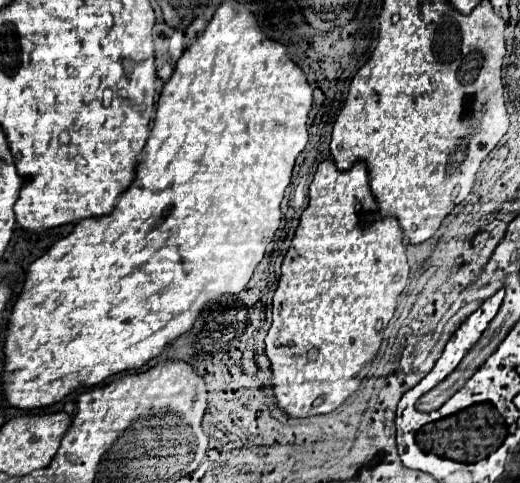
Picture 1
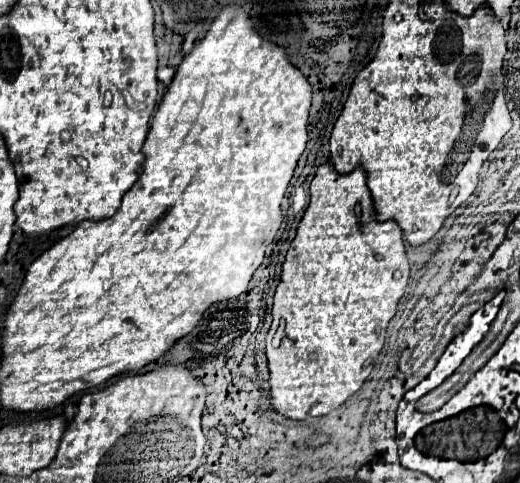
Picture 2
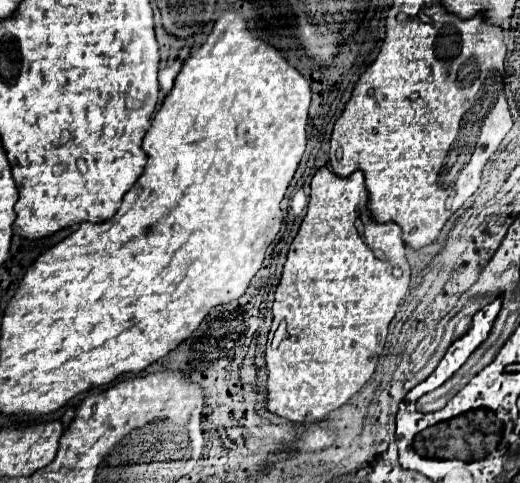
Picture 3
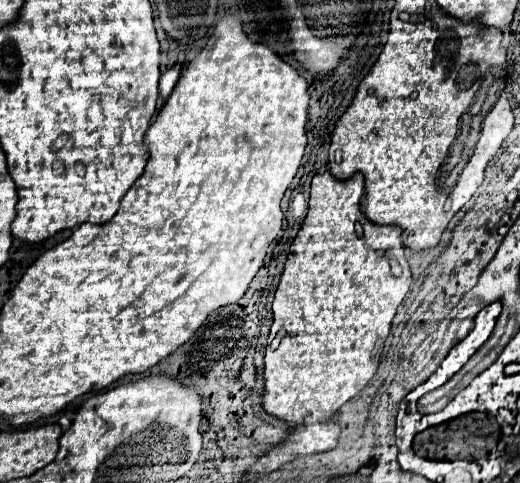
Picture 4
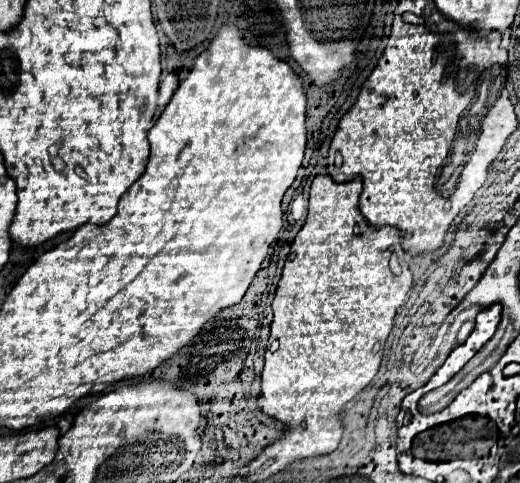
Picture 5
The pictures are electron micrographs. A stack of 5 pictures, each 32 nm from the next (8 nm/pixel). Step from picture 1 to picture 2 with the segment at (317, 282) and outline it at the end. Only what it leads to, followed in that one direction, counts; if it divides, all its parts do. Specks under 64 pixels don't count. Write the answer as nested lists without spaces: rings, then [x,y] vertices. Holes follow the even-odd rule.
[[[330,162],[318,166],[310,184],[310,206],[282,264],[280,284],[274,294],[274,320],[266,336],[272,408],[286,418],[304,420],[324,416],[342,406],[368,380],[382,350],[386,326],[406,292],[408,274],[402,230],[396,220],[380,222],[376,218],[364,168],[358,166],[348,174],[338,174]],[[394,272],[400,272],[402,278],[396,280]]]

